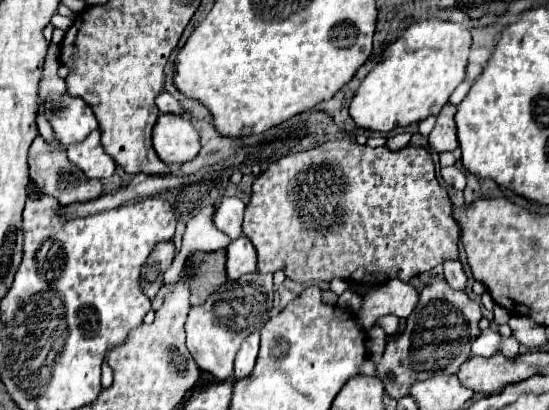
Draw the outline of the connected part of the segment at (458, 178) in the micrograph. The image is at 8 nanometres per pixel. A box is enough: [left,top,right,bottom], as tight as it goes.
[441,166,465,190]

